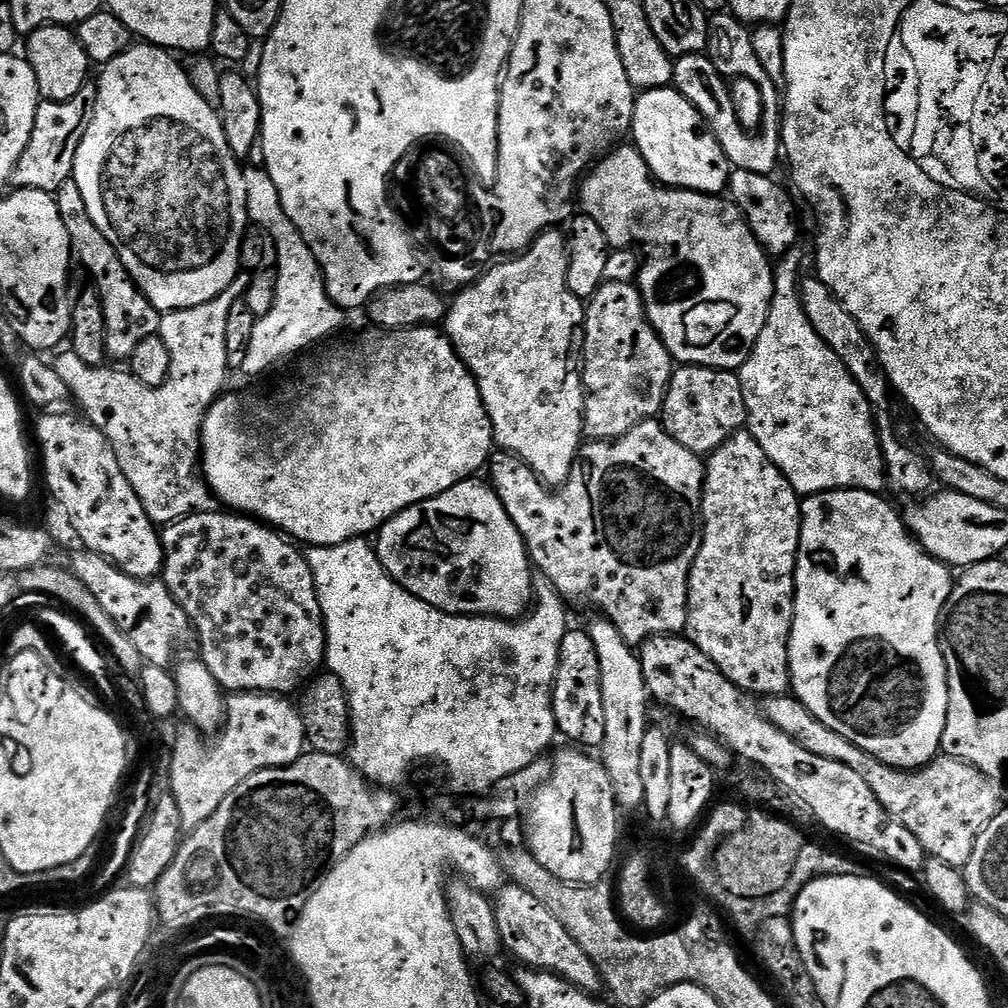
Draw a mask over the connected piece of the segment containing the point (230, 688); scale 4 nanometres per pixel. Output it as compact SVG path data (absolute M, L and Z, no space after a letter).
M213 510L167 525L162 543L164 584L188 616L194 636L200 639L198 655L206 662L206 670L214 674L225 693L292 694L288 692L317 675L316 667L325 663L324 619L308 557L291 539L253 517Z

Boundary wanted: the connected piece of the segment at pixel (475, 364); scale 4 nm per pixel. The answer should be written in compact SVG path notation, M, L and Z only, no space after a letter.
M545 230L524 249L523 252L513 255L511 258L504 258L501 264L496 264L487 269L475 283L467 285L463 290L455 294L456 301L451 301L446 319L442 328L452 345L456 347L456 353L460 355L460 361L466 365L476 379L478 390L482 394L482 402L486 406L486 414L492 423L492 435L495 443L503 451L513 452L515 456L527 462L536 475L549 486L563 486L568 481L568 475L572 472L572 464L576 460L585 435L584 427L584 381L579 367L572 368L572 343L577 343L578 333L581 331L584 322L585 305L568 289L568 245L566 236L560 230Z

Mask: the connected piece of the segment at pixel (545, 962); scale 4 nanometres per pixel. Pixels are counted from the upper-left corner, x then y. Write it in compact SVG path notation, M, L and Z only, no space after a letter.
M508 882L495 893L494 907L504 948L512 951L521 960L521 965L541 972L555 972L574 987L583 988L586 992L596 994L601 991L600 969L584 953L582 946L574 942L566 926L562 926L562 922L558 922L558 918L554 918L554 914L550 914L550 910L546 910L538 898L534 898L534 894Z

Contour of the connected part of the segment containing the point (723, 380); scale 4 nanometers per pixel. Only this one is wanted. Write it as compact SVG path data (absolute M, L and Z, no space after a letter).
M701 364L677 367L664 392L658 419L670 438L686 446L686 450L697 454L712 453L734 432L741 431L748 419L739 375L732 370L703 368Z

